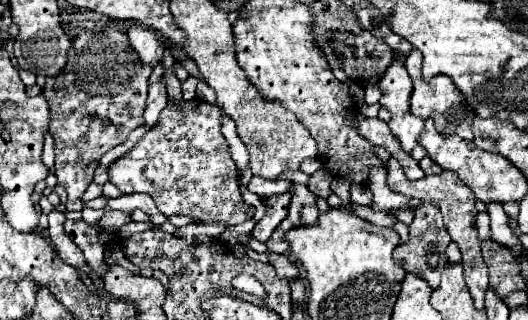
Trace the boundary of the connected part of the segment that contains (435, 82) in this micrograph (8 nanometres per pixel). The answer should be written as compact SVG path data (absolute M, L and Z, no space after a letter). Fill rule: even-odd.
M412 49L410 55L404 61L412 83L414 83L414 91L412 91L412 101L410 101L410 111L422 119L432 117L436 123L436 129L440 133L460 133L464 139L472 139L472 131L470 131L470 123L474 117L474 111L466 105L464 95L460 93L460 89L456 89L454 81L448 75L436 75L430 81L422 79L422 59L420 59L420 51Z

